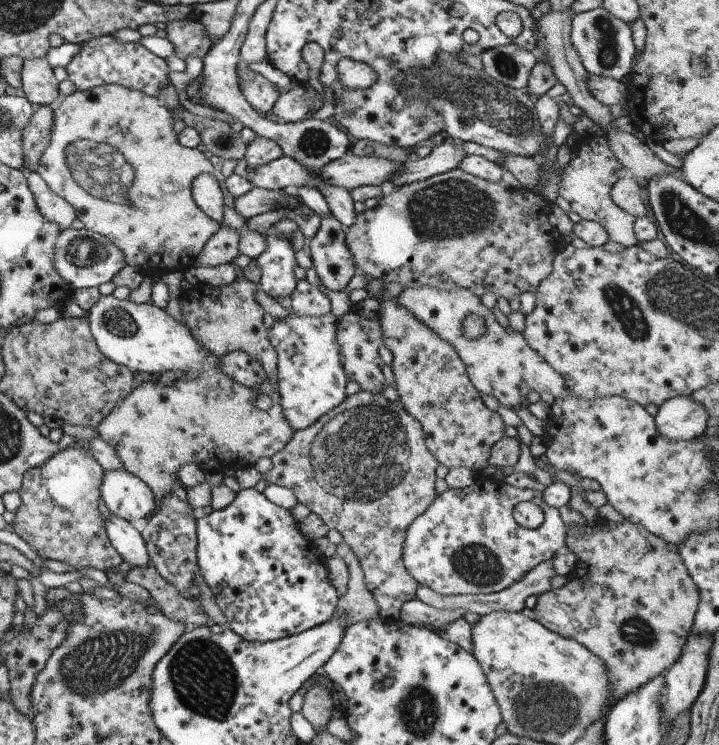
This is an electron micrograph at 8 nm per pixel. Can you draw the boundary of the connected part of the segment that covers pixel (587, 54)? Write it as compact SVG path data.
M602 5L574 14L570 20L570 40L583 68L588 74L617 79L625 76L635 58L630 25L609 14Z

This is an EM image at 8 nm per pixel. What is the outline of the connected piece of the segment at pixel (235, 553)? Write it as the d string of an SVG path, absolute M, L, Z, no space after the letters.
M253 487L239 489L235 493L233 502L225 508L211 511L209 514L195 520L196 534L196 566L199 570L203 581L211 590L211 594L215 600L215 604L225 616L226 626L235 632L237 636L241 636L243 640L253 642L273 641L283 637L302 633L304 630L313 628L323 624L335 610L338 596L335 589L329 584L327 569L324 558L319 554L315 544L297 530L296 521L293 520L288 510L269 502L263 493L256 491Z

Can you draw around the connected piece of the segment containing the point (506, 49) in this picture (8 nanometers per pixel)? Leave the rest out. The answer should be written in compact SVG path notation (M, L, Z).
M509 44L478 55L487 76L507 88L525 91L529 73L536 63L535 52Z

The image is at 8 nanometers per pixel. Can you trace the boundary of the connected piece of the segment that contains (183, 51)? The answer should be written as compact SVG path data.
M193 16L183 22L167 22L164 31L169 46L173 47L173 55L184 61L186 56L195 56L202 60L213 44L205 36L203 24Z

